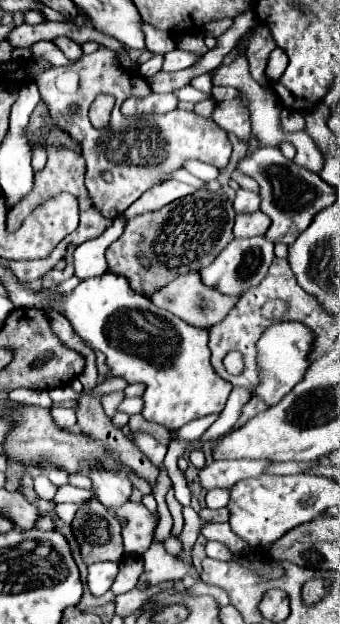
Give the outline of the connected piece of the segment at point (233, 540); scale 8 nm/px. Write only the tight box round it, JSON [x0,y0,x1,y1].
[201,523,248,554]

